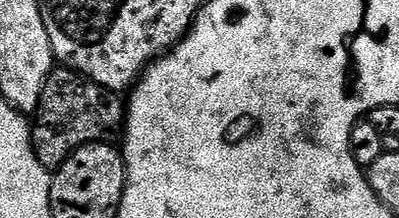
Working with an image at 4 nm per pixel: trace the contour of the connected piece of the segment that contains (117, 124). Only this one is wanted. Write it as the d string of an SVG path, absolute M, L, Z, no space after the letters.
M60 65L48 74L34 118L32 152L44 167L55 169L82 145L111 140L111 135L119 136L126 122L126 103L117 92Z

